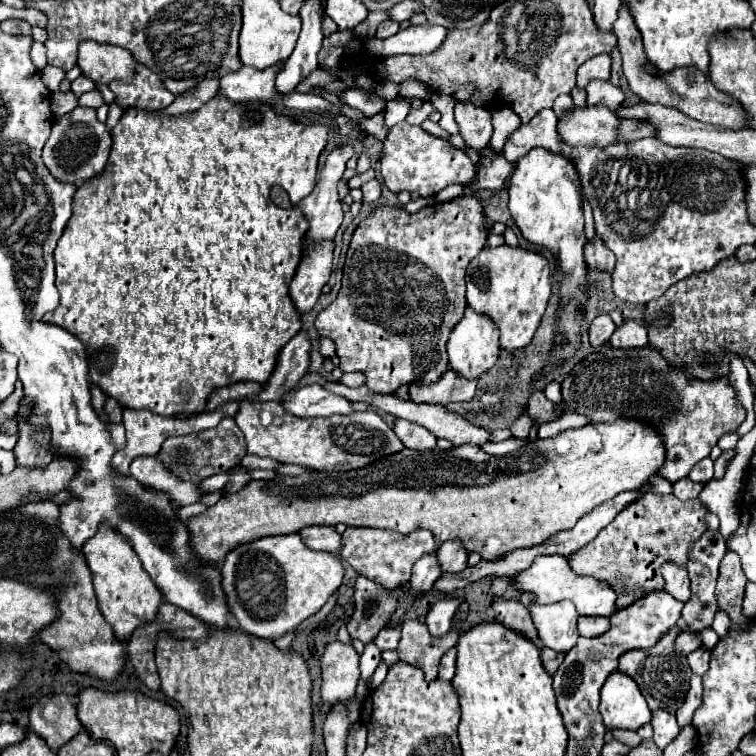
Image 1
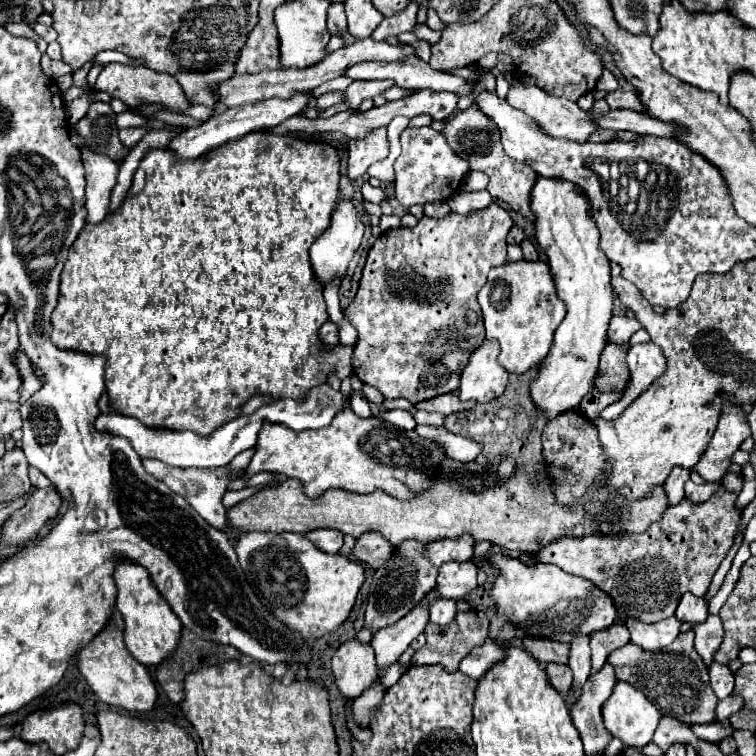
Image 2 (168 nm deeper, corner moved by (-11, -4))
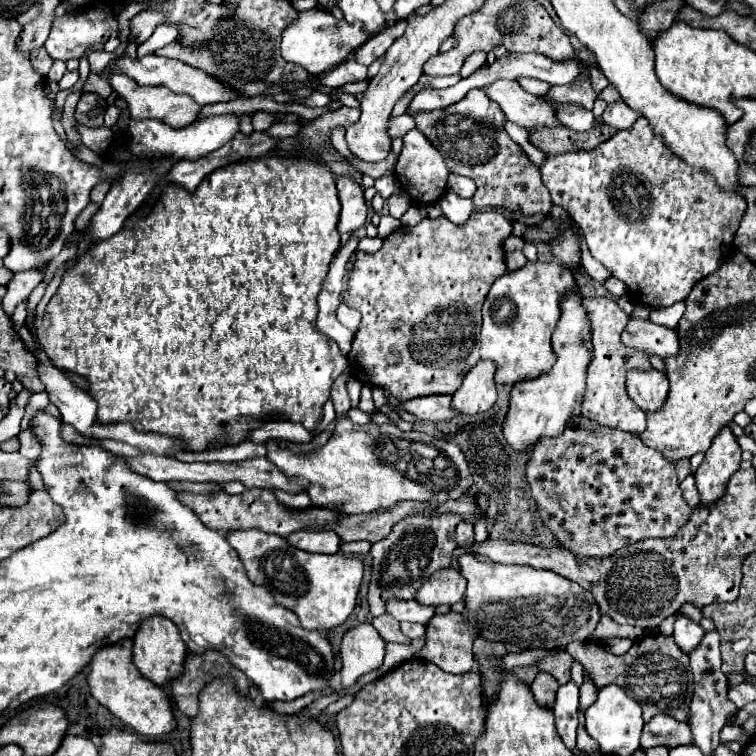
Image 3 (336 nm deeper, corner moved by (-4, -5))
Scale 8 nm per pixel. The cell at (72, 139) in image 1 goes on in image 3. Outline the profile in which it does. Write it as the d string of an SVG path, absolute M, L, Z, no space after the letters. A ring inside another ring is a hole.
M82 93L78 107L76 107L76 121L86 127L102 127L104 125L104 113L108 103L96 95L96 93Z

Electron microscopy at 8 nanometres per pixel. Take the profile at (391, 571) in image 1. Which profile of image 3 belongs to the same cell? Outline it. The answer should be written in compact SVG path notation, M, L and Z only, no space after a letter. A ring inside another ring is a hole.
M458 523L454 533L452 533L452 539L456 541L456 547L462 547L462 545L472 545L474 541L474 525L472 523Z

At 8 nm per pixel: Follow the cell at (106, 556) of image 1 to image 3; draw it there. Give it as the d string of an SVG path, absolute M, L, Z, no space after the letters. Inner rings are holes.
M154 615L154 617L140 621L140 627L138 627L136 635L132 637L132 641L134 641L132 661L138 667L138 671L146 679L150 679L152 683L166 685L182 673L182 663L184 663L184 657L186 657L186 645L182 641L176 625L172 621L168 621L166 617Z

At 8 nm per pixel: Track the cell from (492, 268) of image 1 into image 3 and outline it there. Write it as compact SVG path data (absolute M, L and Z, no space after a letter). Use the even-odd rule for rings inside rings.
M528 261L524 267L516 271L508 271L502 277L498 277L482 307L482 341L480 341L480 357L492 359L496 363L496 383L516 383L522 379L536 377L544 371L548 371L554 365L554 351L550 347L550 335L558 323L560 307L558 299L562 293L572 289L576 285L572 273L568 269L562 269L556 263L540 263L540 261Z

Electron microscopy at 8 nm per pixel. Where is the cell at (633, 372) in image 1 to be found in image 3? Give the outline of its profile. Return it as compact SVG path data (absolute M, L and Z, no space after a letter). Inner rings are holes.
M728 425L722 427L706 451L702 465L694 473L704 505L712 505L724 495L728 477L732 477L732 473L736 473L740 467L740 455L742 449L736 443L732 429Z

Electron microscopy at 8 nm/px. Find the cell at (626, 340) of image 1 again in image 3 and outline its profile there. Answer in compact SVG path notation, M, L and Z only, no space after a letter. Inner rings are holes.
M632 369L626 379L628 397L644 411L660 409L668 393L668 379L658 369Z

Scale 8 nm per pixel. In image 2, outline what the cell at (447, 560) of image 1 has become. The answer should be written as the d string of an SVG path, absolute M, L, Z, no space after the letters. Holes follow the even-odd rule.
M445 562L437 576L437 594L447 600L461 600L473 588L477 588L477 564L469 562Z

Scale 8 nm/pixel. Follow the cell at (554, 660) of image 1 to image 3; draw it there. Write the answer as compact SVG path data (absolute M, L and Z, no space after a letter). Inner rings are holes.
M540 671L540 673L536 675L536 679L534 679L534 683L530 685L530 689L532 689L532 693L534 693L534 699L536 699L540 705L544 705L544 707L552 707L552 701L554 701L554 697L556 697L558 687L560 687L560 683L558 683L552 675L548 675L548 673L544 673L544 671Z

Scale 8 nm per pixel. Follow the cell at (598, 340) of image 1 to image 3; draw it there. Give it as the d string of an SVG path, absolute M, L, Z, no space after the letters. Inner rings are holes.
M630 317L620 339L628 347L654 353L662 359L678 353L678 335L674 329L660 327L652 321L642 321L636 317Z

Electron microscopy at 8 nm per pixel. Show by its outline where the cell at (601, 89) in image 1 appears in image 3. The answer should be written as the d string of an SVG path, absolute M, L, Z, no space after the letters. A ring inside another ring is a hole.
M622 99L620 101L614 101L606 107L604 115L602 115L602 121L614 129L628 129L636 119L640 117L640 113L632 111Z

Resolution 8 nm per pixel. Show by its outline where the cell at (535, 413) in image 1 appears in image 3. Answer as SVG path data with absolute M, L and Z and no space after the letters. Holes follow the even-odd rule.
M576 417L576 425L566 425L564 433L560 433L558 437L542 437L534 445L534 449L530 453L530 461L528 461L528 483L530 483L532 497L536 499L540 517L550 527L550 531L556 535L558 543L568 547L568 549L572 549L572 553L580 553L584 557L586 555L588 557L608 557L614 551L618 551L618 549L622 549L622 547L626 547L630 543L636 543L640 539L648 539L648 537L672 537L672 533L676 533L676 529L682 525L684 519L688 519L688 513L690 513L690 507L686 505L686 501L684 501L684 497L680 493L678 481L676 481L674 463L666 461L662 457L662 453L656 453L654 449L644 447L636 435L604 427L604 425L600 425L600 423L592 421L592 419L586 419L586 417Z

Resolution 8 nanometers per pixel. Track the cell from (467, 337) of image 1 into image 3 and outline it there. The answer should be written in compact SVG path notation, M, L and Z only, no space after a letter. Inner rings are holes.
M480 359L466 373L460 389L452 395L452 409L466 415L488 411L498 397L494 373L496 373L496 365L488 359Z

